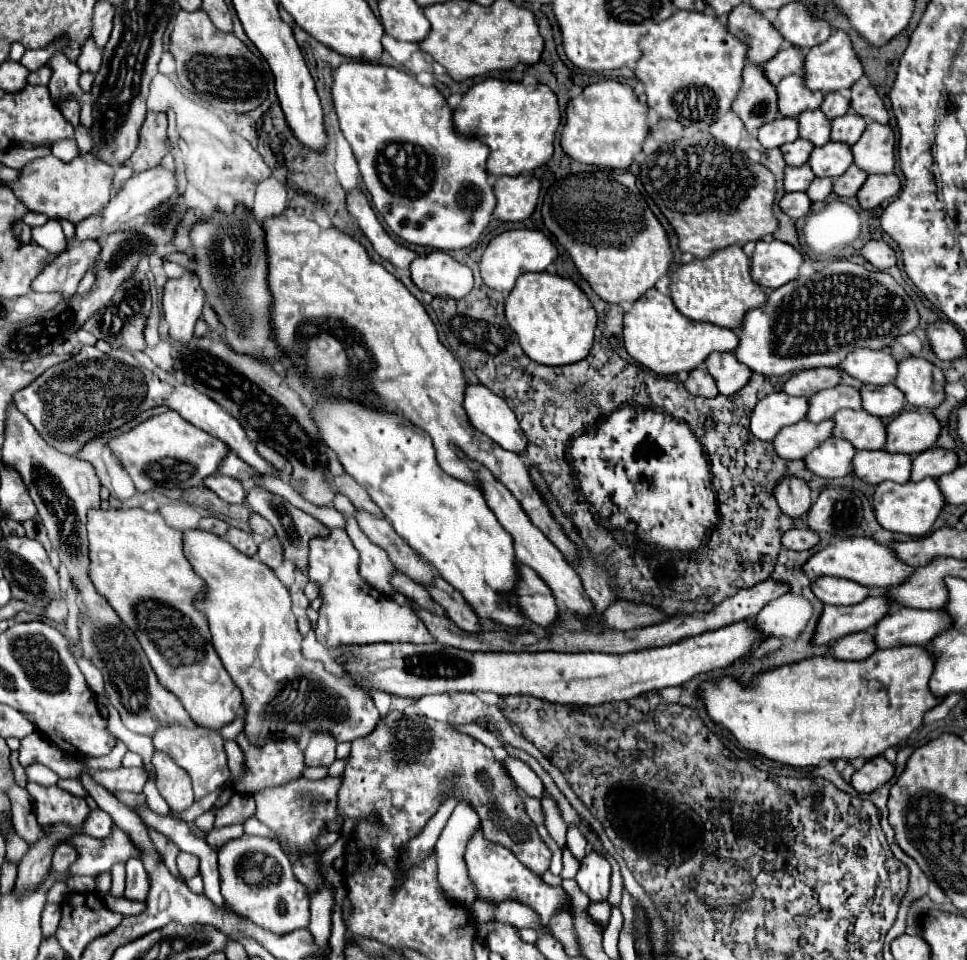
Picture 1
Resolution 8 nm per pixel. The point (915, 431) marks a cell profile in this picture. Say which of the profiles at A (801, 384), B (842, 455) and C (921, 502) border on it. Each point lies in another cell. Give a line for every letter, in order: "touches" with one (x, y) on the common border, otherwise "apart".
A: apart
B: apart
C: apart

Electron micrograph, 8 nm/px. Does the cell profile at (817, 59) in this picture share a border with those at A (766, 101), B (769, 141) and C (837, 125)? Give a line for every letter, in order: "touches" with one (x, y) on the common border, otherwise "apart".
A: apart
B: apart
C: apart

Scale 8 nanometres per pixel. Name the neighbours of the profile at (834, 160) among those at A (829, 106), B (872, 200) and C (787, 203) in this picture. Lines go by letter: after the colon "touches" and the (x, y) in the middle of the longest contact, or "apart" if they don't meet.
A: apart
B: apart
C: apart

